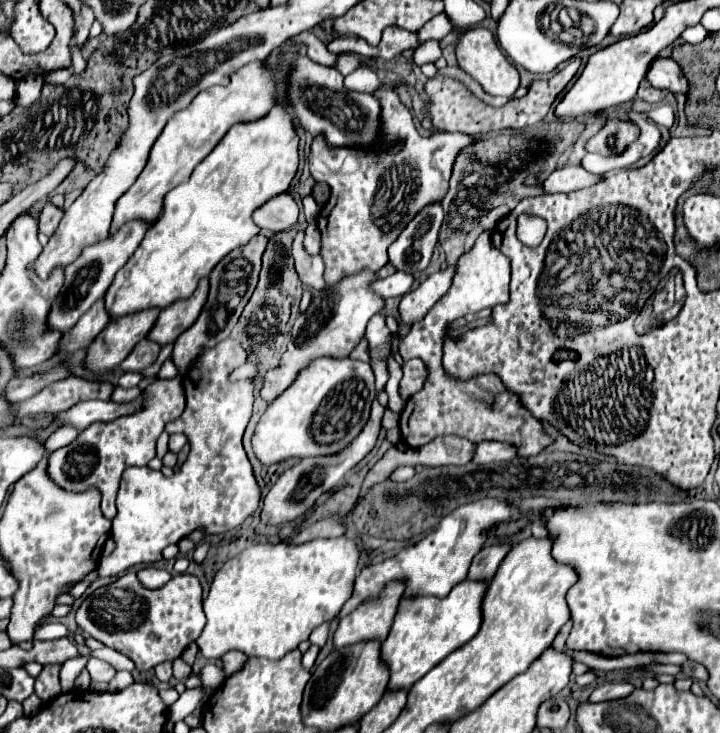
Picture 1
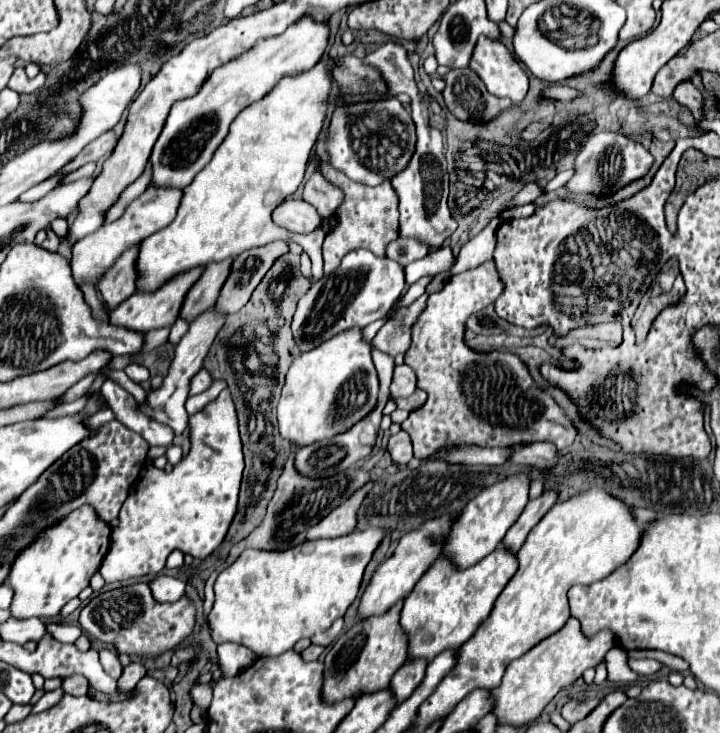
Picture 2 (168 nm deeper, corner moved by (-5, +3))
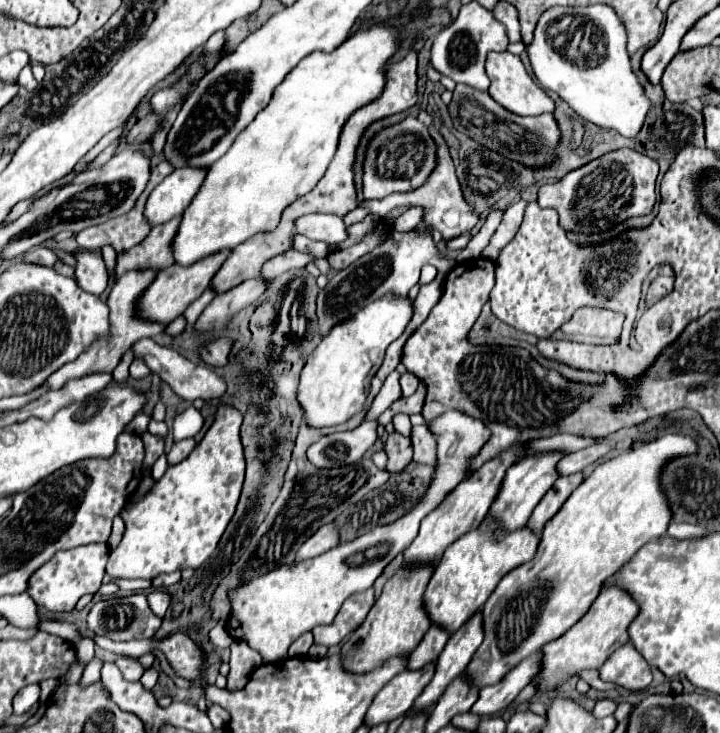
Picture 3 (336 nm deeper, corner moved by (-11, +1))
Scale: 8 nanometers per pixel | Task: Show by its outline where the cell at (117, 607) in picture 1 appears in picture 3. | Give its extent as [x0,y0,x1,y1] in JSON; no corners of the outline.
[87,593,163,641]

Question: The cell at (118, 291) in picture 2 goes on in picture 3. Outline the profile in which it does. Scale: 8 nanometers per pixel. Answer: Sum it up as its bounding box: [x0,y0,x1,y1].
[115,217,181,275]

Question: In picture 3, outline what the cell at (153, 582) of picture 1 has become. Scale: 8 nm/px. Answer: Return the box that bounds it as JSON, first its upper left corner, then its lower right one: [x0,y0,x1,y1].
[147,591,171,617]

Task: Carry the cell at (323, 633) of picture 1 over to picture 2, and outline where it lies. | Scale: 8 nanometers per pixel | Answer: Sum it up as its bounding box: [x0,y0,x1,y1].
[311,617,343,647]

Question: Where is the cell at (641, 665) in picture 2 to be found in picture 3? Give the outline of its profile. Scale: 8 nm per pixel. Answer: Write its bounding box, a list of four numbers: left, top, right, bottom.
[599,643,653,691]

